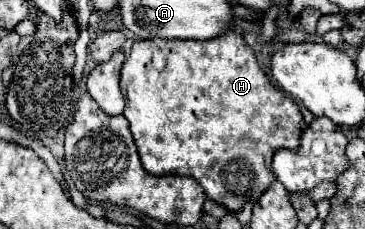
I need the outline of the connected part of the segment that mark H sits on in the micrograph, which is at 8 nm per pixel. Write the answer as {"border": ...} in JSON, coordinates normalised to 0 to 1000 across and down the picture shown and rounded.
{"border":[[[619,135],[608,153],[597,153],[592,170],[570,170],[570,179],[444,179],[444,170],[378,170],[362,214],[351,258],[334,284],[334,345],[329,345],[329,389],[334,415],[345,432],[345,467],[340,467],[340,511],[356,537],[356,572],[362,598],[373,616],[378,668],[384,668],[384,703],[395,721],[395,738],[411,764],[460,764],[460,755],[482,755],[482,764],[521,764],[532,773],[553,825],[564,834],[564,852],[592,878],[597,895],[608,895],[614,913],[647,930],[663,913],[663,895],[679,869],[707,869],[734,817],[740,799],[756,782],[745,755],[745,677],[756,651],[811,651],[822,624],[822,537],[827,537],[827,493],[816,485],[816,459],[789,432],[789,415],[767,389],[756,389],[729,319],[712,301],[701,240],[690,223],[690,205],[674,197],[668,162],[647,135]]]}

